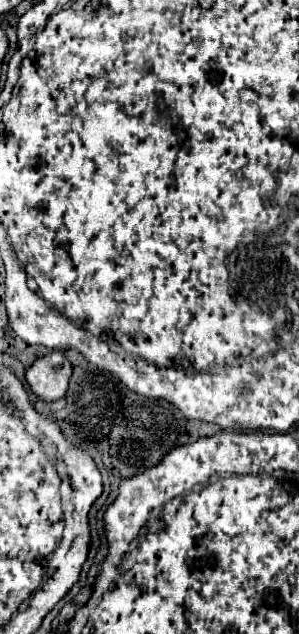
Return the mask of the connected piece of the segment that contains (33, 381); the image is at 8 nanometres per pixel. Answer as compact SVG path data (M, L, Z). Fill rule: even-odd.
M52 352L40 356L26 372L26 382L30 390L46 402L62 398L68 390L72 376L72 364L62 352Z

